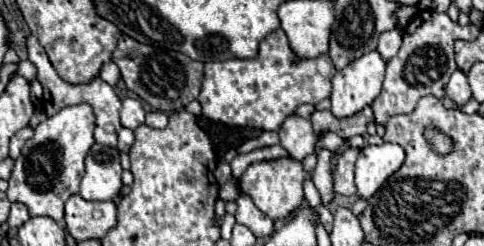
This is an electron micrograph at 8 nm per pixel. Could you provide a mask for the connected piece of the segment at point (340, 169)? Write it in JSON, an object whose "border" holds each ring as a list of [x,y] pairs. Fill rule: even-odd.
{"border":[[[352,148],[352,150],[346,150],[336,168],[334,168],[334,190],[336,194],[344,194],[344,196],[352,196],[356,194],[356,184],[354,184],[354,162],[356,162],[356,156],[358,156],[360,150]]]}

